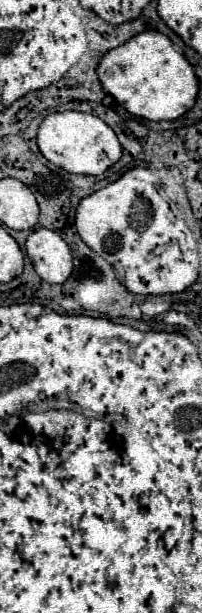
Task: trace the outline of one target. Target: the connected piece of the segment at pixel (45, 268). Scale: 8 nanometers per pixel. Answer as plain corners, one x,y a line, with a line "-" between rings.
52,229
32,231
26,239
26,253
38,276
48,283
64,283
73,272
70,247

